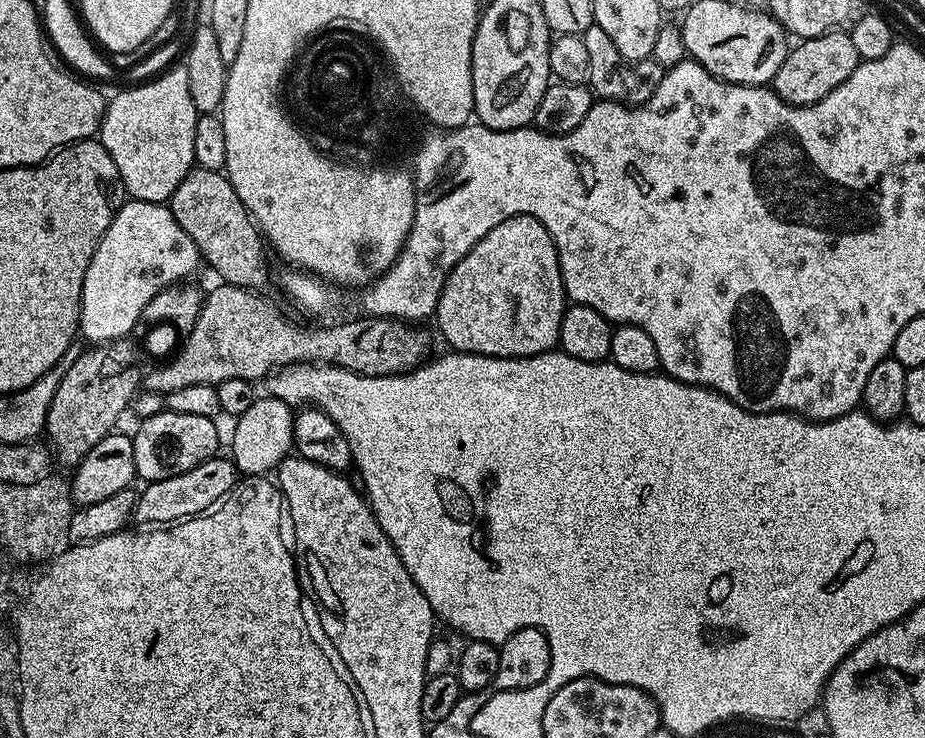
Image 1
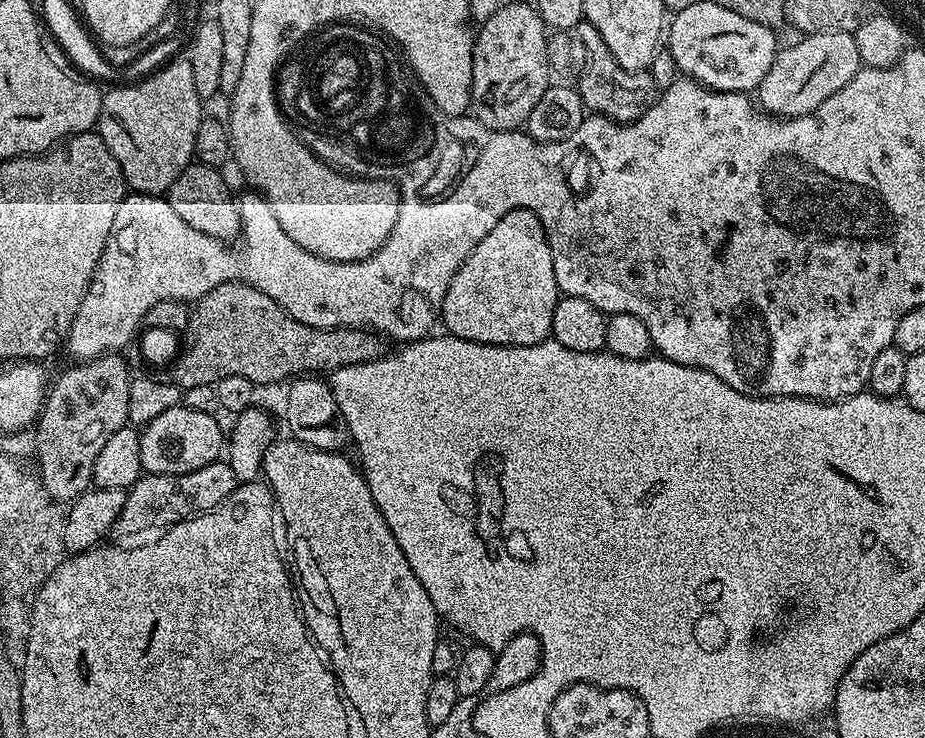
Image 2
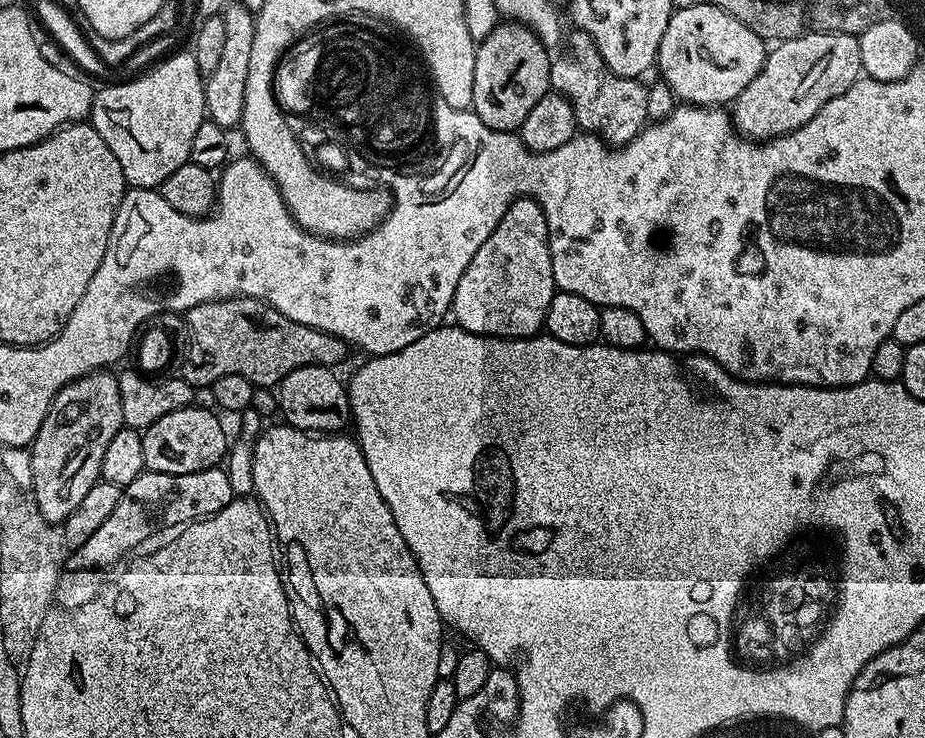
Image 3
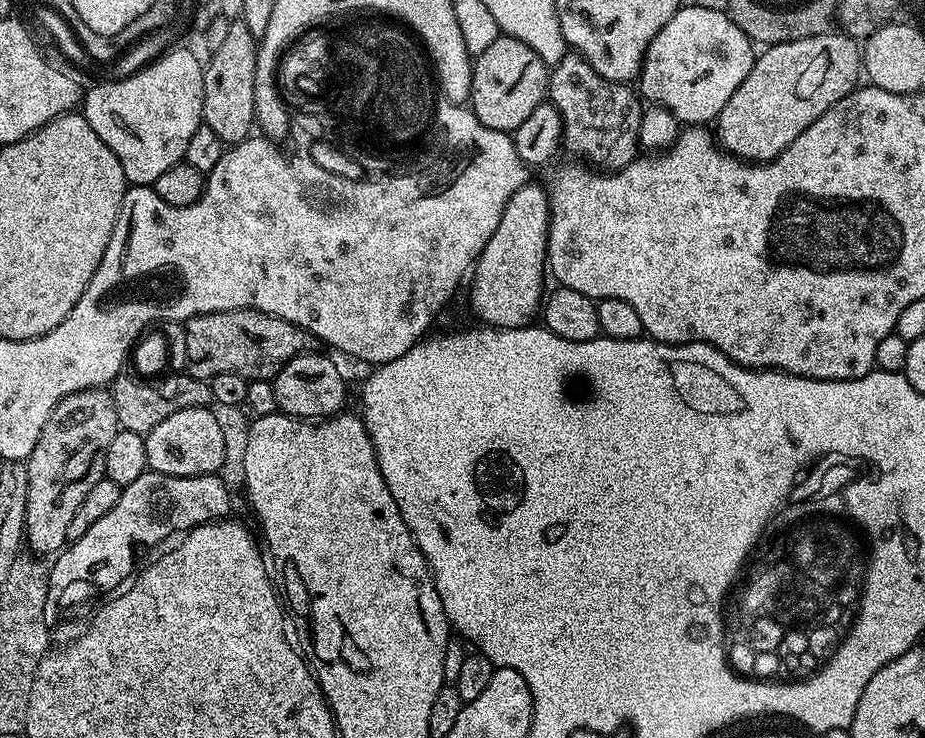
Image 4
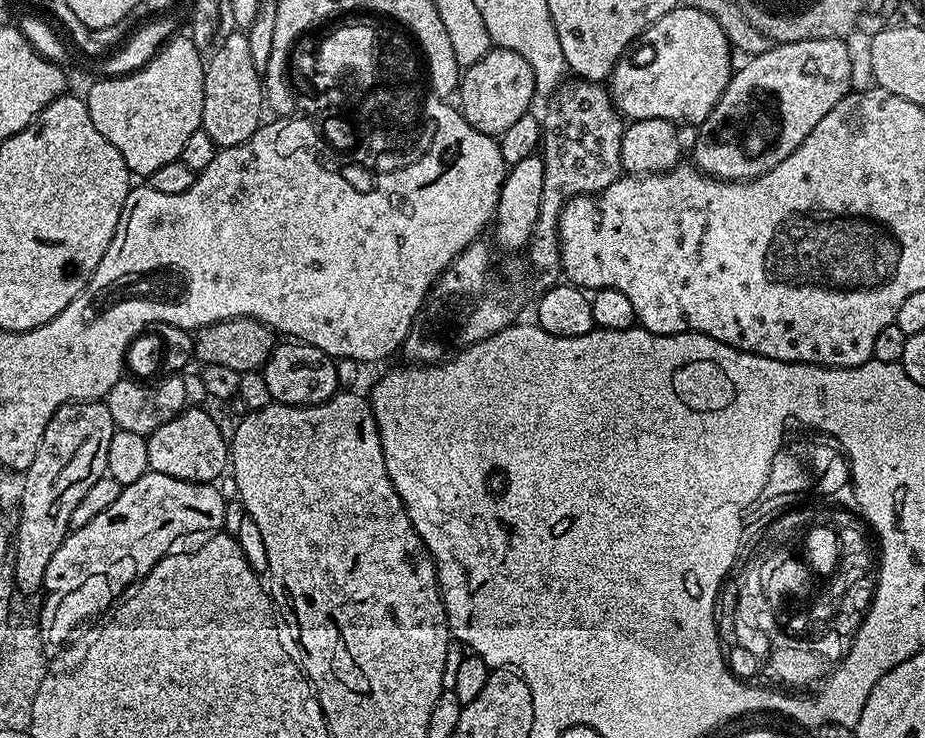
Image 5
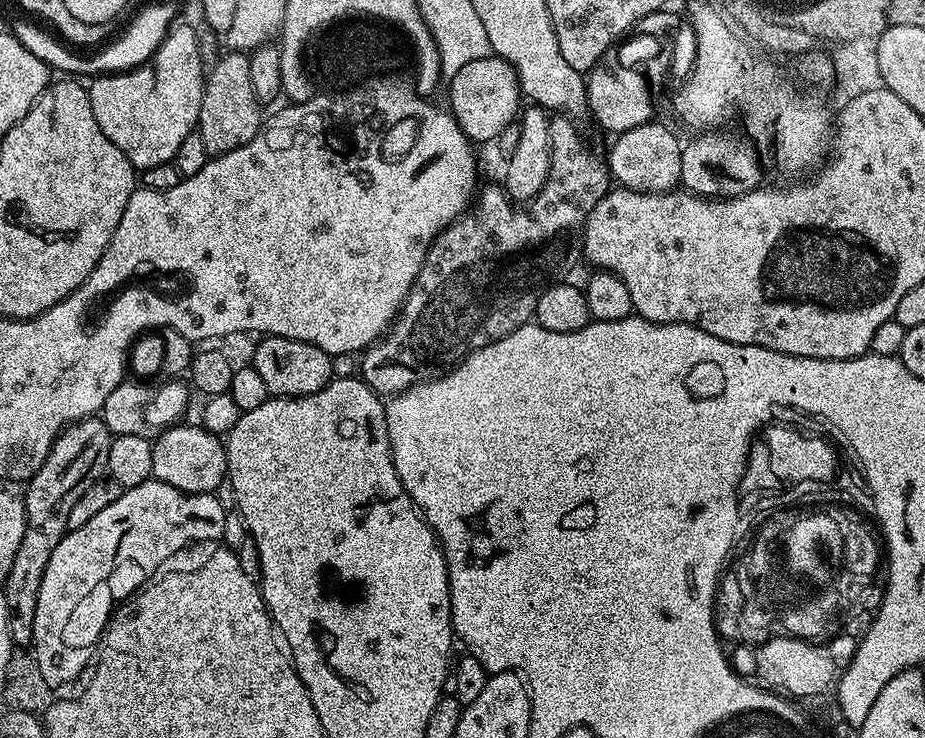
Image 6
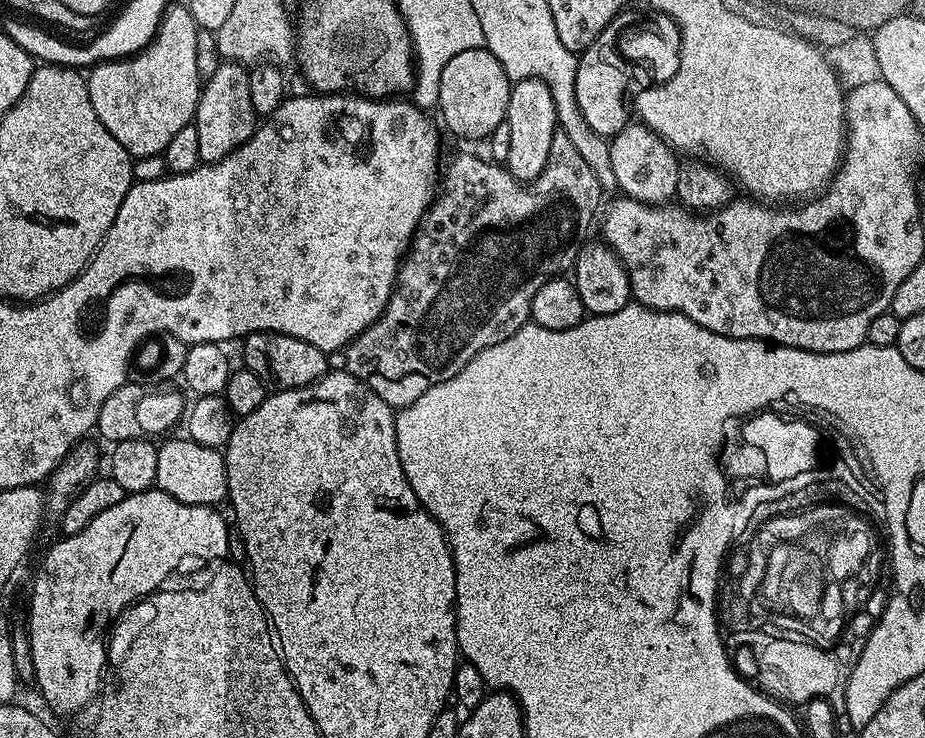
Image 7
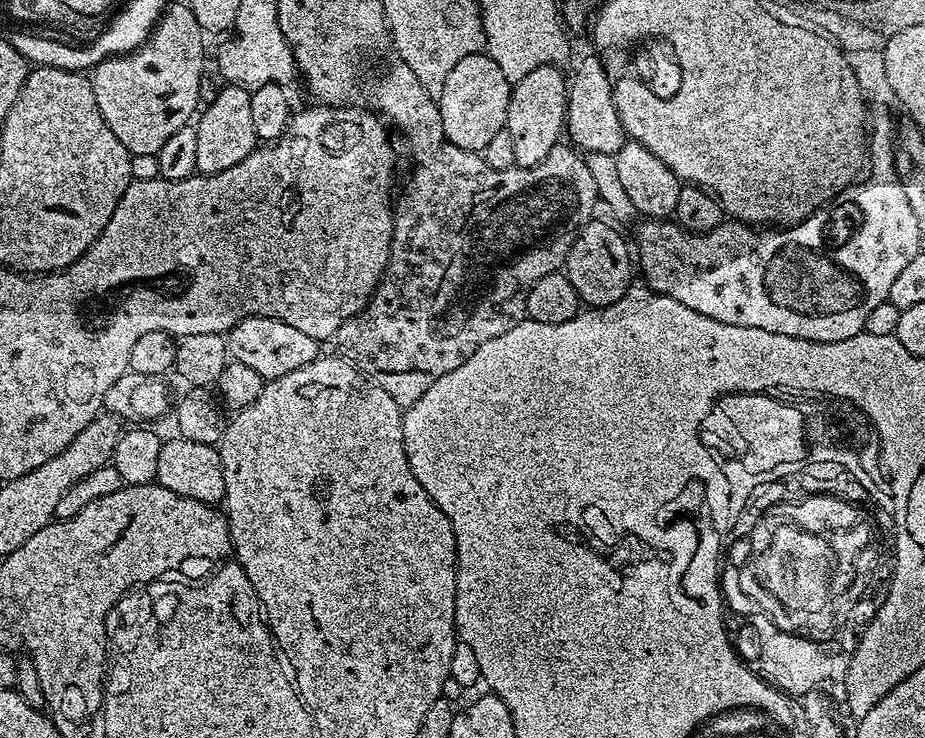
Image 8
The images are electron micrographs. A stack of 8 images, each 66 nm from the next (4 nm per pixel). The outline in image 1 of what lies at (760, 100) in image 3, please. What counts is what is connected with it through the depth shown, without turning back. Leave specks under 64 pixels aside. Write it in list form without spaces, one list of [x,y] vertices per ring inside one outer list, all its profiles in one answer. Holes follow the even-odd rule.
[[[844,30],[828,31],[818,37],[801,39],[793,47],[782,66],[778,66],[771,87],[787,104],[813,104],[830,90],[837,88],[855,70],[861,59],[854,50],[851,35]]]

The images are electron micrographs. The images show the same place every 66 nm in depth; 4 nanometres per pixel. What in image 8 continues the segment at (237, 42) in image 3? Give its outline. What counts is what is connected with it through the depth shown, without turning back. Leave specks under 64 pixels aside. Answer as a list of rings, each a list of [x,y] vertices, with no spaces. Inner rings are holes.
[[[228,82],[223,86],[225,88],[208,105],[203,105],[194,124],[198,134],[196,171],[201,176],[218,174],[222,170],[230,170],[230,166],[238,166],[238,162],[242,162],[242,158],[246,158],[246,154],[250,154],[258,146],[250,111],[251,91],[237,83]]]

